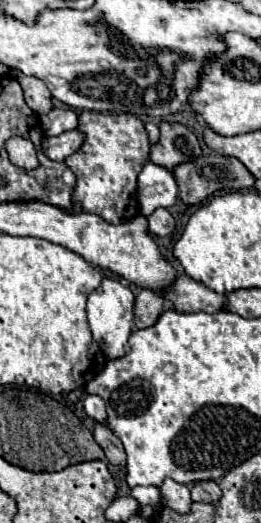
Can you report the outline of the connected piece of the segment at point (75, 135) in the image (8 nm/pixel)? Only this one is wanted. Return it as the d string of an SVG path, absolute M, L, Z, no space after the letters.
M79 129L65 131L63 135L57 135L57 137L45 137L43 151L53 161L65 161L65 157L73 155L81 147L83 139L85 139L85 135Z

